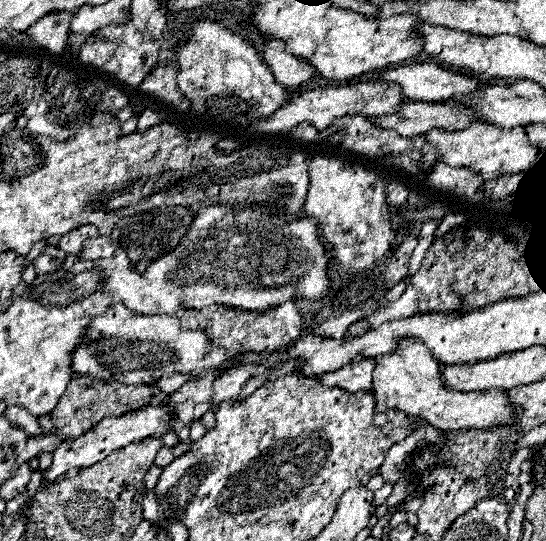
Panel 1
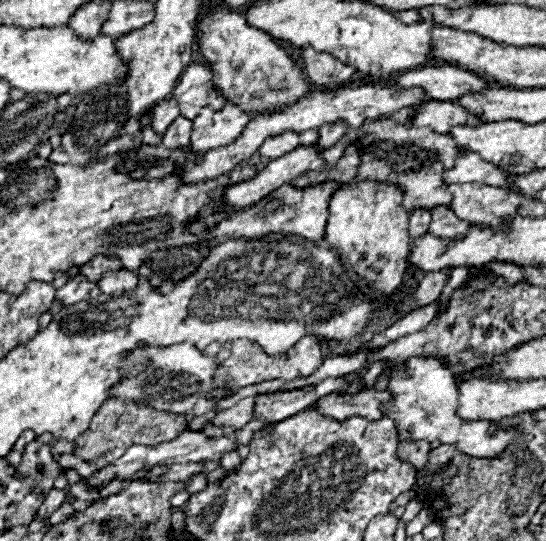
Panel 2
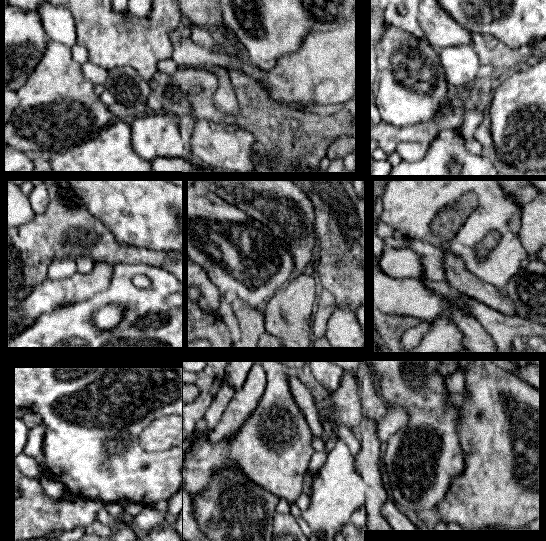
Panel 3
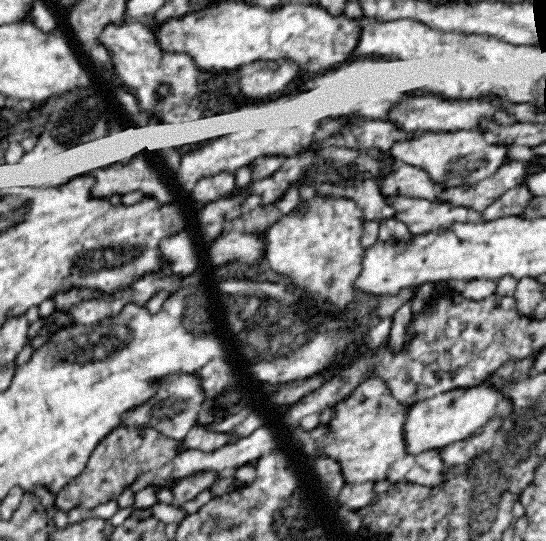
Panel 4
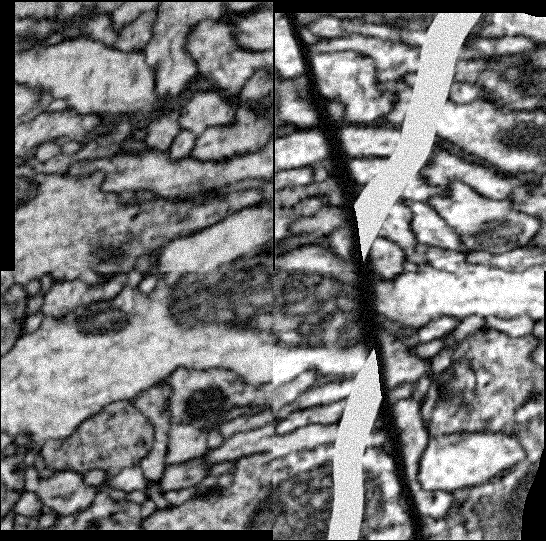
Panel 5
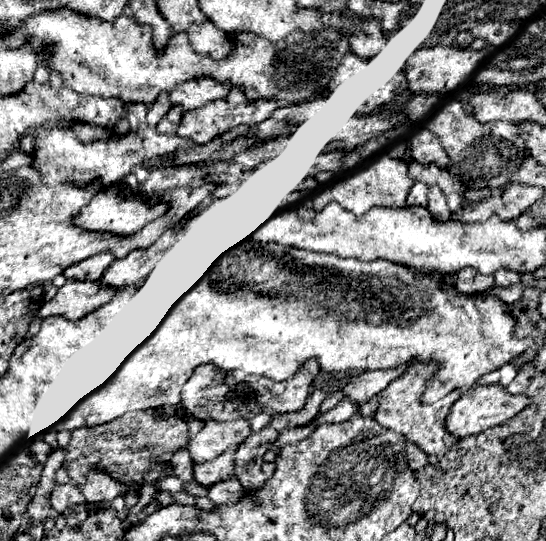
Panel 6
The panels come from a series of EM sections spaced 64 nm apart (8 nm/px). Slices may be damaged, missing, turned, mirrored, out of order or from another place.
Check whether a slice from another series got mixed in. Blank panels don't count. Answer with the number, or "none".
3

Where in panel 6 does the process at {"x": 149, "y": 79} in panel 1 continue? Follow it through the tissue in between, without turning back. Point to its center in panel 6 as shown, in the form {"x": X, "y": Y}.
{"x": 191, "y": 96}

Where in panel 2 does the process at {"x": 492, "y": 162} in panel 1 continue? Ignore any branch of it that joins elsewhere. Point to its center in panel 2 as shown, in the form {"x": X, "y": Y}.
{"x": 519, "y": 148}

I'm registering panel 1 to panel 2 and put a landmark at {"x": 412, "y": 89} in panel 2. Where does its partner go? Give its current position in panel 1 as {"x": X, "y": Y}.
{"x": 379, "y": 90}

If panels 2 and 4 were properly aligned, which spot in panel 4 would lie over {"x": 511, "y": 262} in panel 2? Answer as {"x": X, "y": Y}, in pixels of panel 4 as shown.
{"x": 465, "y": 273}

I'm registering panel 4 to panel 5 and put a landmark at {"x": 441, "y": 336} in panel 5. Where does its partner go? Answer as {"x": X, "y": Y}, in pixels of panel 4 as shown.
{"x": 411, "y": 306}

